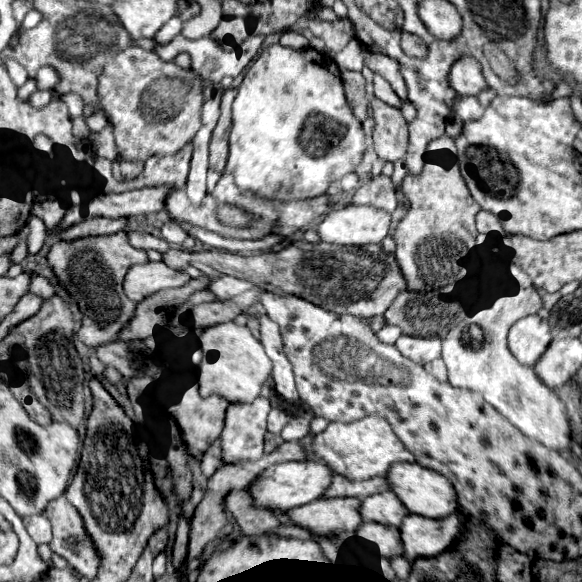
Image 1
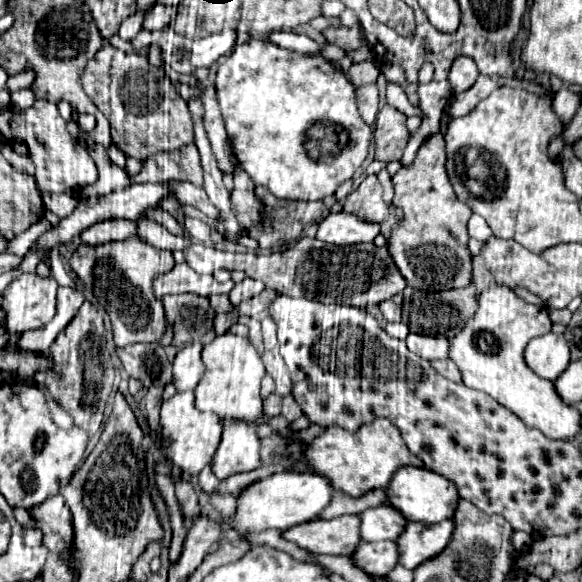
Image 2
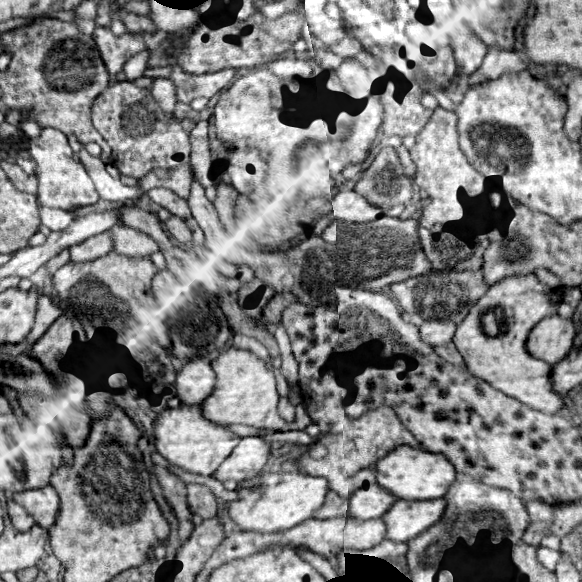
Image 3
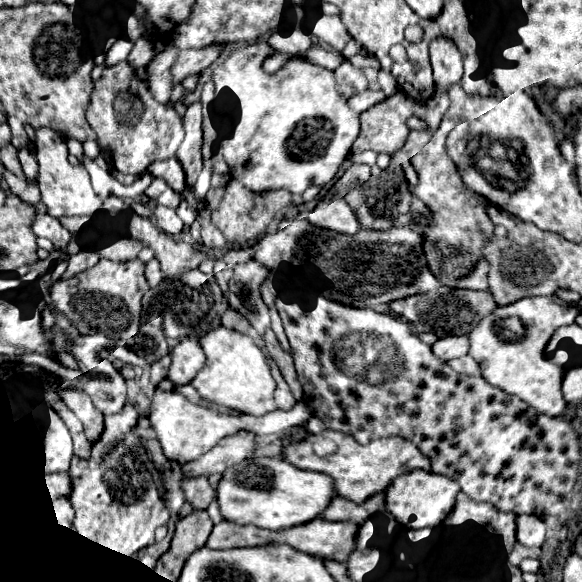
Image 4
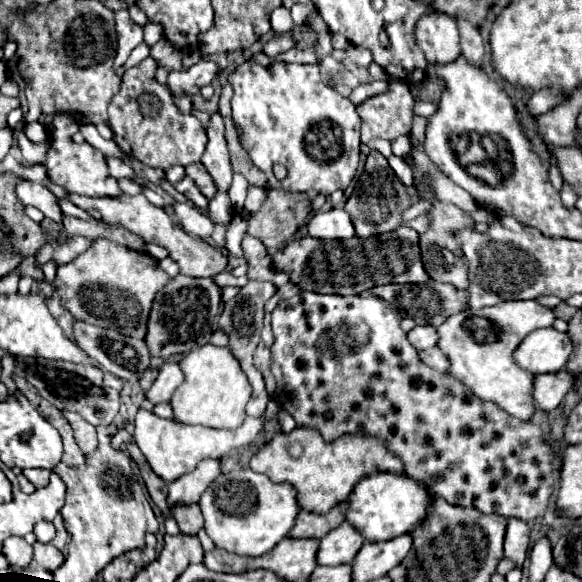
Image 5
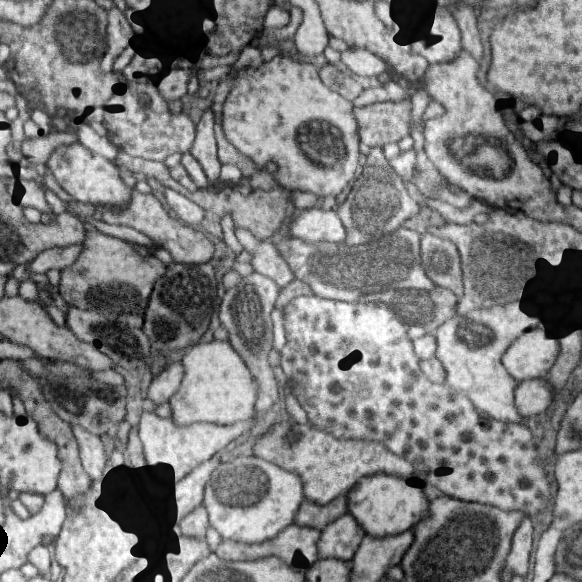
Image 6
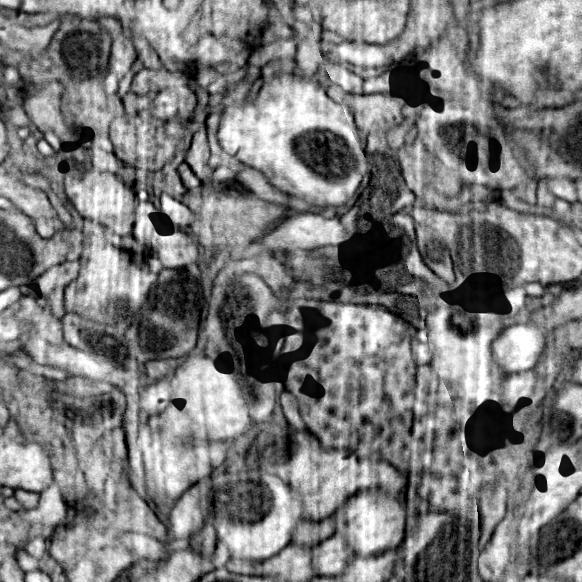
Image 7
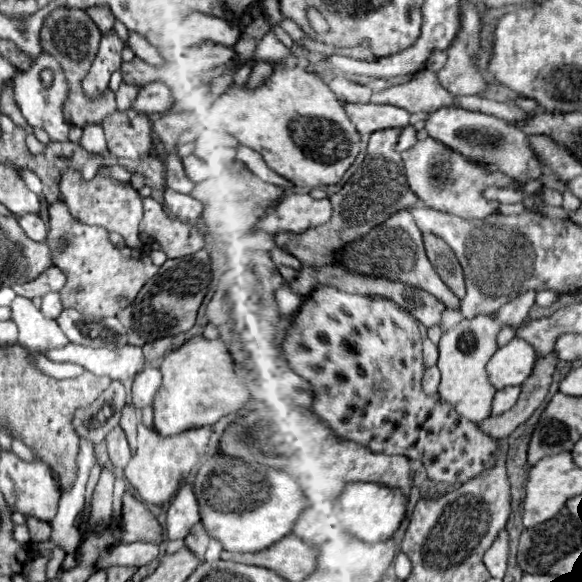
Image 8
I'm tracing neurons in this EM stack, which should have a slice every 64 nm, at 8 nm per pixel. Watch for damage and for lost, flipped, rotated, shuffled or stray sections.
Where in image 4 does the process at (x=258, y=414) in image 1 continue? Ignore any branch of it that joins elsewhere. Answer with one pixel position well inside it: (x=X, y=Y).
(x=237, y=447)

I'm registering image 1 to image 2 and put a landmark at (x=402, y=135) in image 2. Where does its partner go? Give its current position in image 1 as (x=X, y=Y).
(x=402, y=129)

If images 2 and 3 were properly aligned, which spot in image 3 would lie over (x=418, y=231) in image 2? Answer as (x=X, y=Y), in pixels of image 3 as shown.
(x=439, y=210)

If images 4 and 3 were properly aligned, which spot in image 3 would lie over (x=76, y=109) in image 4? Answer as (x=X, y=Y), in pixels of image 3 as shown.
(x=83, y=117)

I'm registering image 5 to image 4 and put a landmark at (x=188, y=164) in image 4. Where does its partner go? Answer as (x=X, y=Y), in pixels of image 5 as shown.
(x=220, y=170)

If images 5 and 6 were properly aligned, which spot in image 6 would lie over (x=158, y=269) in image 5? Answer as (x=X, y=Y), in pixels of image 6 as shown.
(x=157, y=260)

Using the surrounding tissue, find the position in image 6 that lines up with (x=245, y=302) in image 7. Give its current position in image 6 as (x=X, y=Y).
(x=255, y=298)

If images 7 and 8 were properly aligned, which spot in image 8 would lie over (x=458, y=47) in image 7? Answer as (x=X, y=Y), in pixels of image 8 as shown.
(x=477, y=54)

